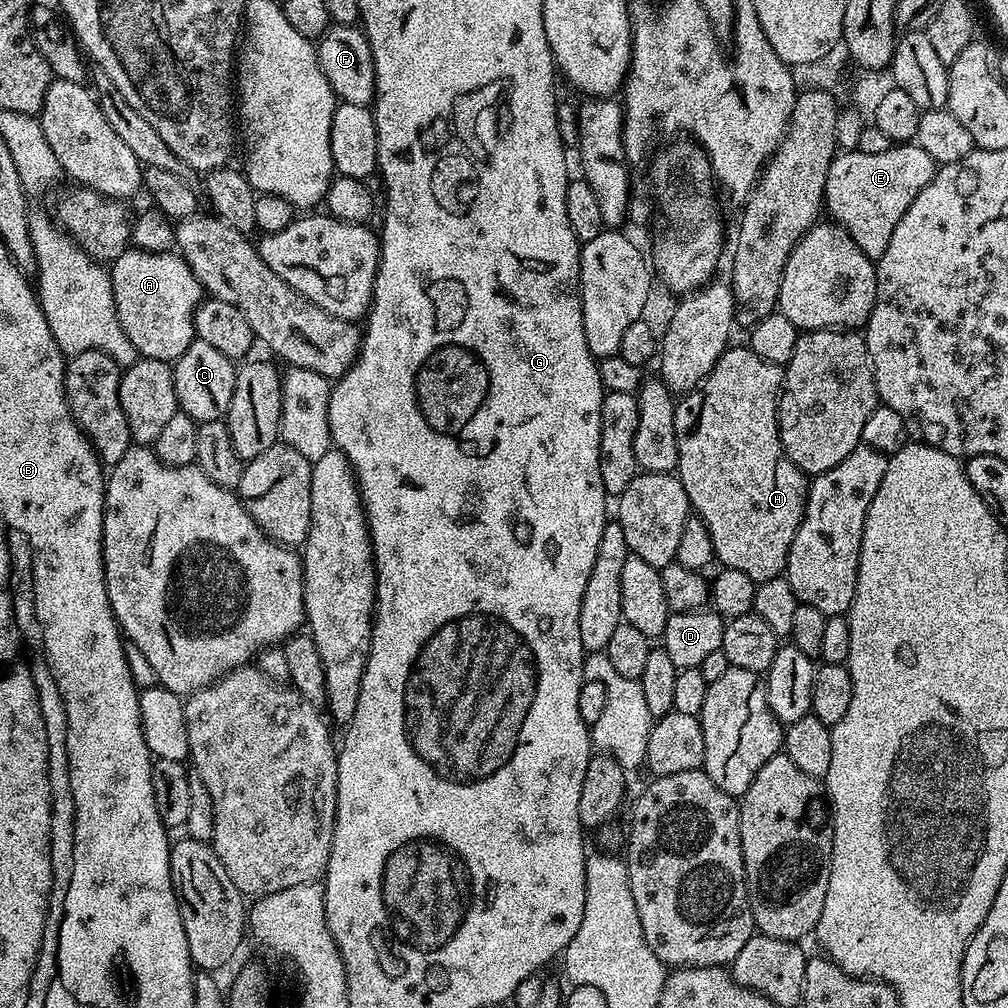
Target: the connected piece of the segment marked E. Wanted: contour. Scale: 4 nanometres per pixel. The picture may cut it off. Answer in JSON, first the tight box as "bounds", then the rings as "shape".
{"bounds":[824,142,934,262],"shape":[[[900,142],[882,150],[882,154],[862,154],[844,150],[830,162],[824,187],[824,208],[858,242],[858,250],[874,262],[886,254],[894,226],[902,222],[902,214],[914,198],[932,181],[934,165],[930,154],[915,142]]]}

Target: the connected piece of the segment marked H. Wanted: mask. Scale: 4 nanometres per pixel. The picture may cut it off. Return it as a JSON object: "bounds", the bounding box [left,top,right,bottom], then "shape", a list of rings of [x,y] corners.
{"bounds":[674,346,809,581],"shape":[[[729,346],[718,358],[718,362],[710,370],[710,374],[699,389],[689,392],[676,405],[676,417],[674,418],[674,430],[678,438],[678,466],[676,472],[679,475],[682,486],[686,486],[686,494],[691,511],[699,516],[708,527],[708,533],[713,540],[713,550],[715,559],[725,568],[742,570],[742,574],[750,574],[754,581],[769,580],[781,575],[788,567],[788,555],[790,546],[794,542],[794,534],[798,534],[798,526],[804,517],[804,507],[808,505],[809,477],[784,453],[784,447],[780,441],[780,417],[778,415],[778,405],[780,403],[780,390],[784,386],[784,369],[781,365],[771,364],[758,354],[754,354],[747,346],[735,348]]]}

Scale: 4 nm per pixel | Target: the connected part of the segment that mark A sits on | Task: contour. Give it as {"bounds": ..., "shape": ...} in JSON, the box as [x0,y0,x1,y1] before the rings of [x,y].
{"bounds":[110,246,202,362],"shape":[[[132,246],[125,250],[117,260],[111,261],[110,275],[118,322],[122,330],[126,330],[126,338],[134,342],[137,353],[150,360],[175,362],[196,339],[194,317],[196,317],[196,308],[202,299],[202,289],[198,278],[192,273],[184,257],[172,250],[146,252],[140,247]]]}

